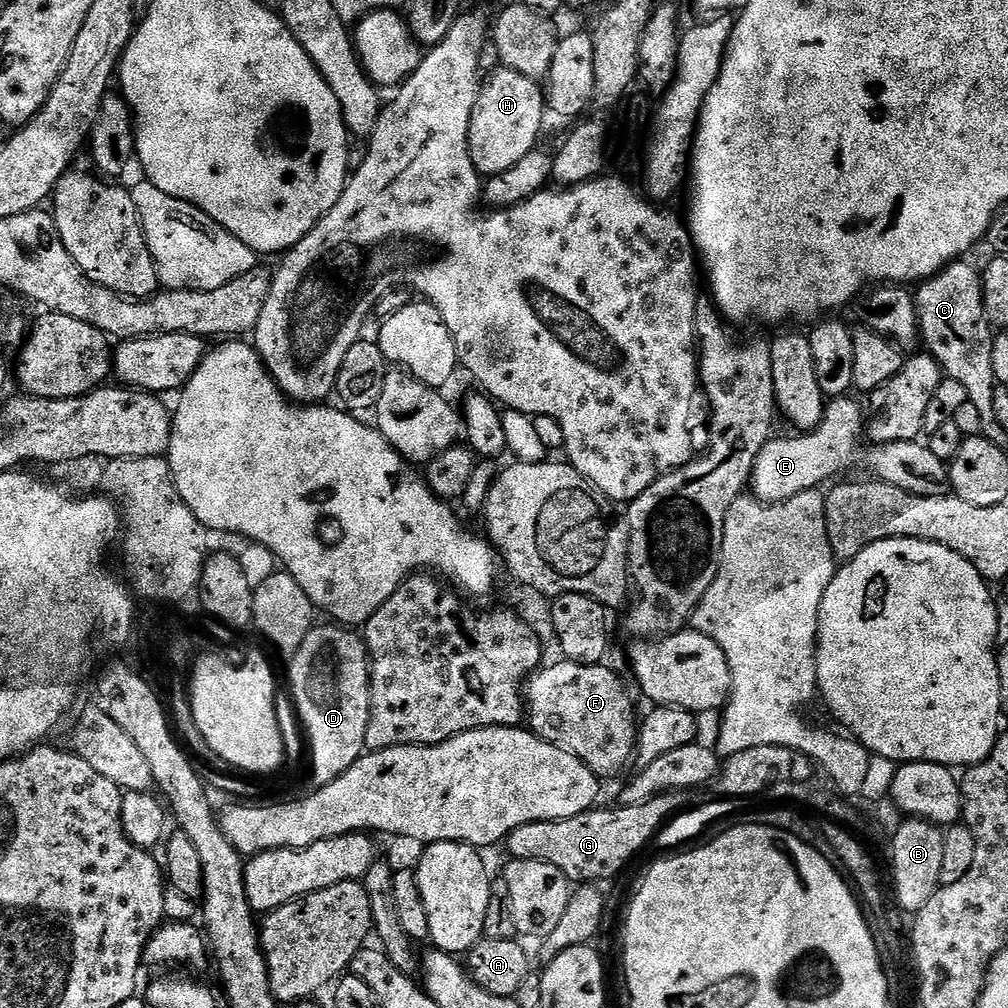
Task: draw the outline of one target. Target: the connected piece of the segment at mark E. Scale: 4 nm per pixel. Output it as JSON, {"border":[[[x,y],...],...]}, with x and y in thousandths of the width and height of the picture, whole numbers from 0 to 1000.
{"border":[[[826,396],[818,404],[817,418],[808,426],[790,431],[787,437],[763,437],[748,458],[744,477],[745,487],[751,496],[757,496],[760,500],[774,500],[777,496],[788,494],[788,490],[810,486],[828,477],[832,468],[848,462],[849,433],[858,432],[859,409],[857,413],[856,407],[843,396]]]}

